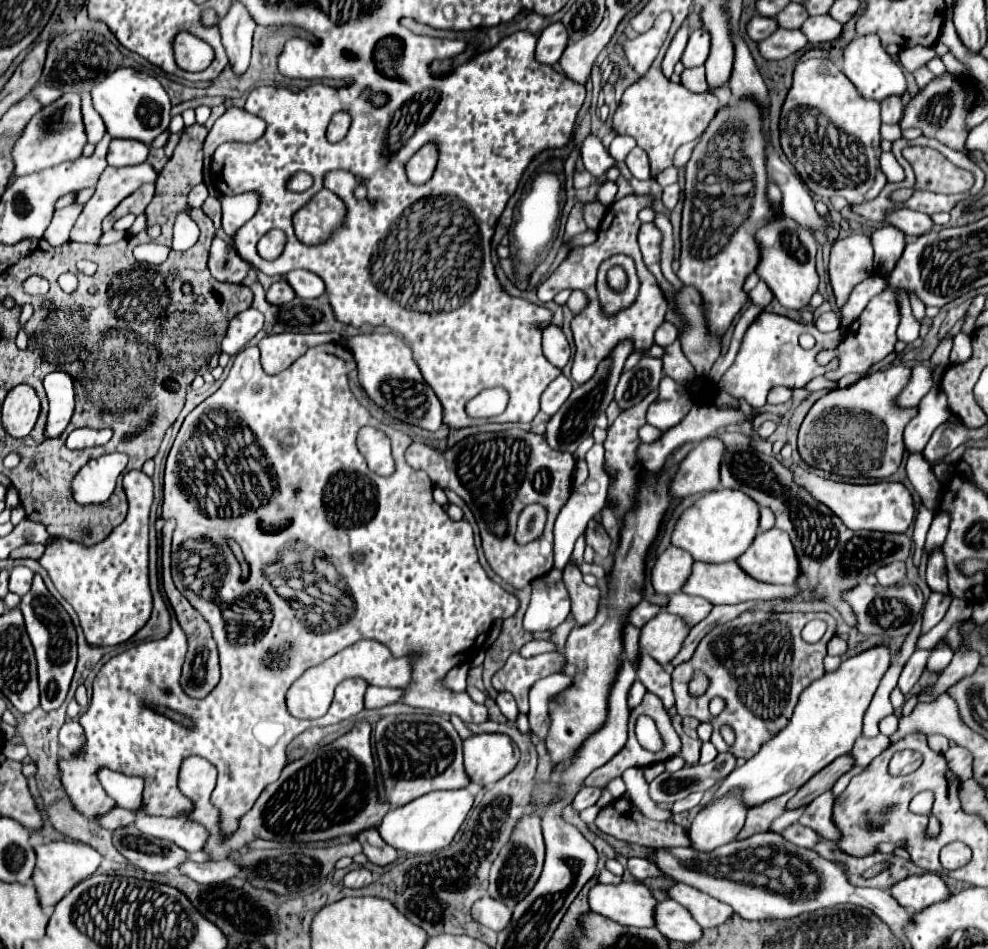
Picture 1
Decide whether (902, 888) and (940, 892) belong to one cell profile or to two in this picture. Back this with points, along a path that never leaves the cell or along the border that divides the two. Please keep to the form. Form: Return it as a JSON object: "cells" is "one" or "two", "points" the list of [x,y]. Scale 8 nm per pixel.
{"cells":"one","points":[[918,885],[932,892]]}

